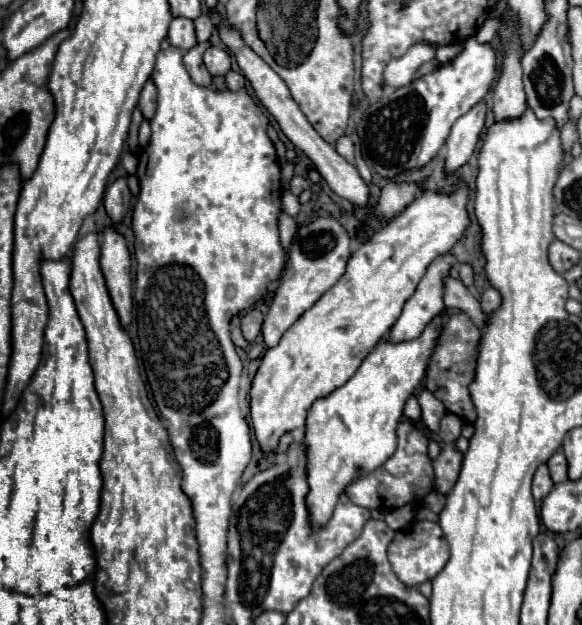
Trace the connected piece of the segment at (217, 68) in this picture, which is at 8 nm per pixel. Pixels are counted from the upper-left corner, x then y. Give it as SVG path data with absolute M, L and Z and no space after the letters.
M210 47L204 53L204 65L208 67L210 75L226 75L230 71L230 55L218 47Z

